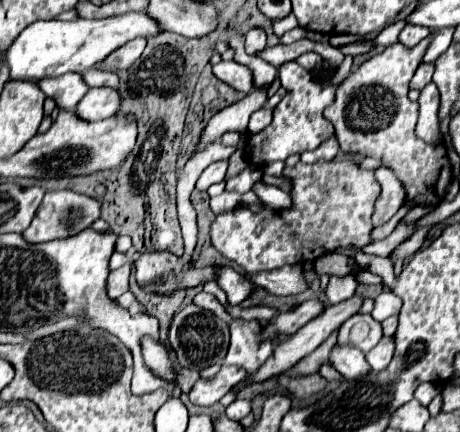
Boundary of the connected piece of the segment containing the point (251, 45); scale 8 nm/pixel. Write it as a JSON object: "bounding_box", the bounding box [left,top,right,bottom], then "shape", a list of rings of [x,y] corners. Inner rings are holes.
{"bounding_box":[246,28,266,56],"shape":[[[252,28],[246,32],[246,52],[252,56],[252,54],[258,54],[266,48],[266,32],[260,30],[260,28]]]}

